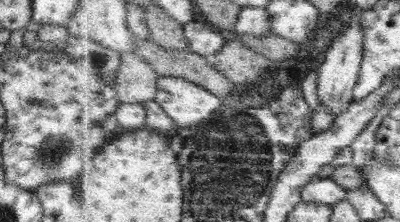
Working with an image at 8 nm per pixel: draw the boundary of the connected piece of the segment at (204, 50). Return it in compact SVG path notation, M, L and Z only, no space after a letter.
M197 20L186 23L184 25L185 35L188 36L189 50L208 58L214 53L220 52L225 45L226 39L221 37L219 33L212 31L211 23L202 23Z

